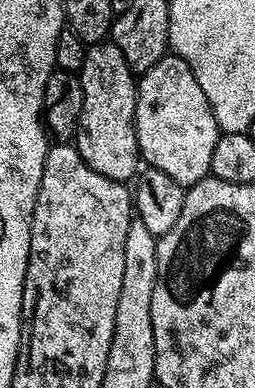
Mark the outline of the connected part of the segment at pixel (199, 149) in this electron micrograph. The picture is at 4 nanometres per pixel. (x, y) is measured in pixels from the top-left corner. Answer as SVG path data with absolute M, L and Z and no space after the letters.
M168 53L152 69L141 72L137 85L134 128L141 162L168 173L184 189L207 178L220 132L208 97L204 97L188 61Z

